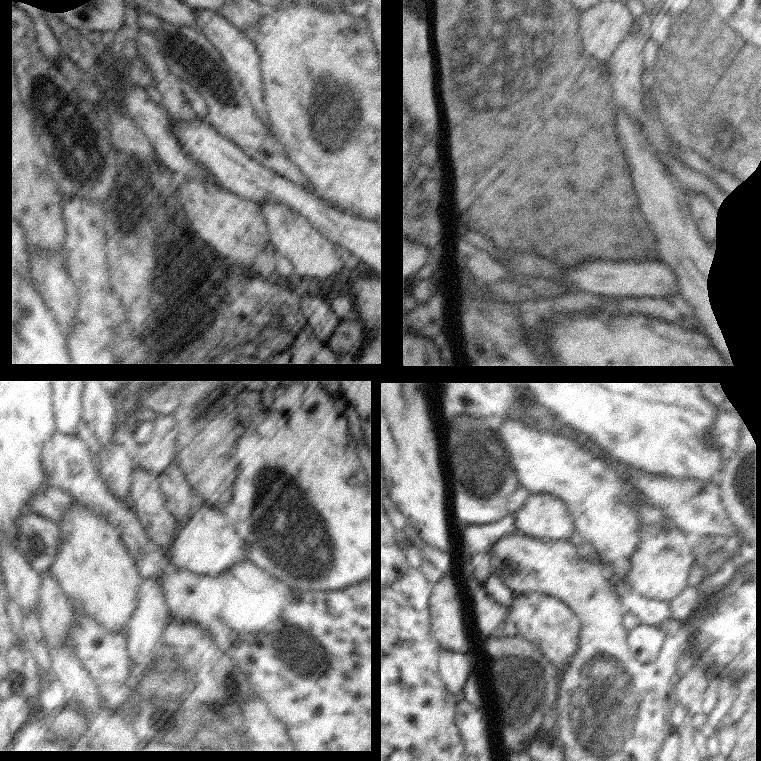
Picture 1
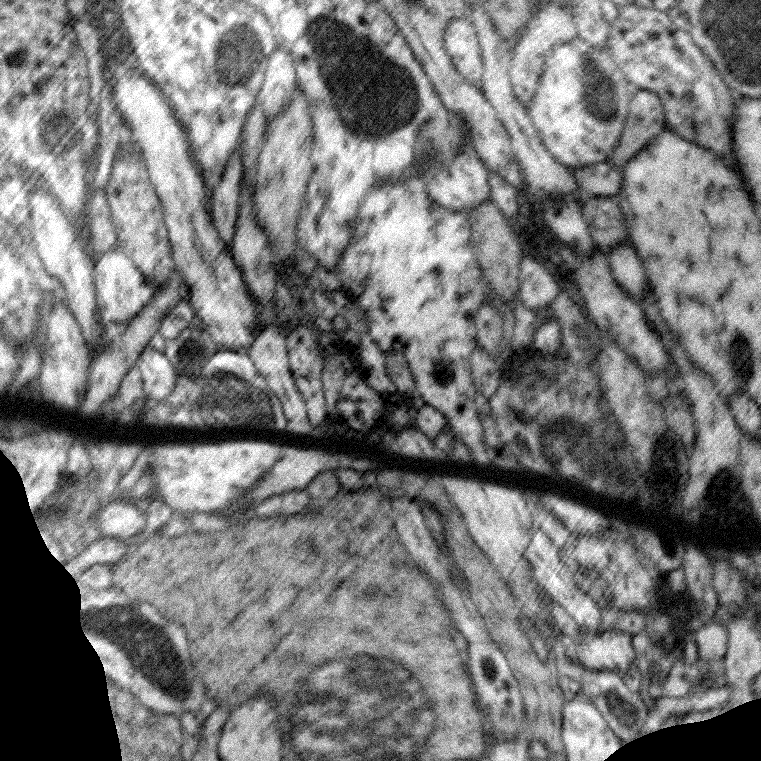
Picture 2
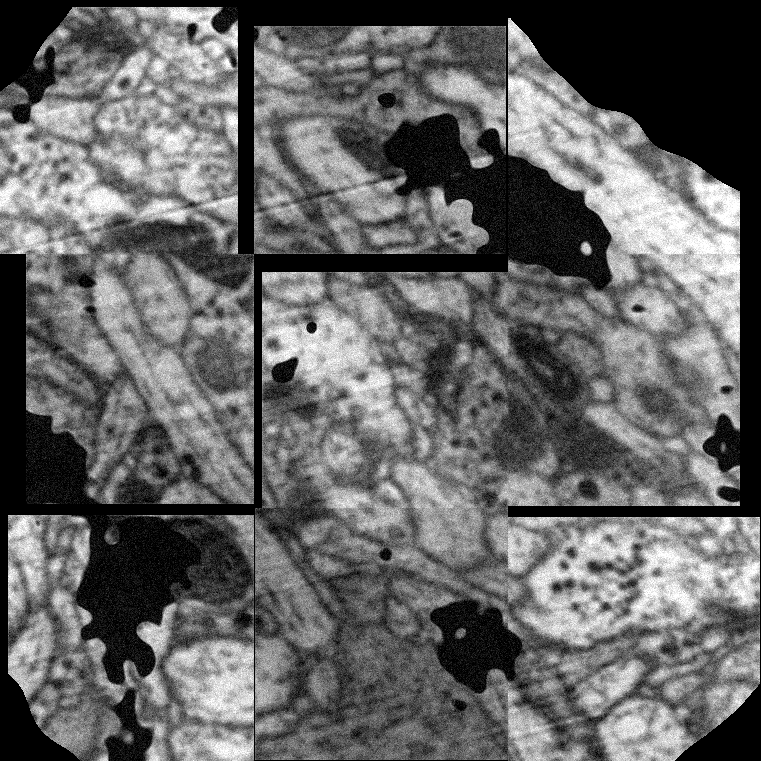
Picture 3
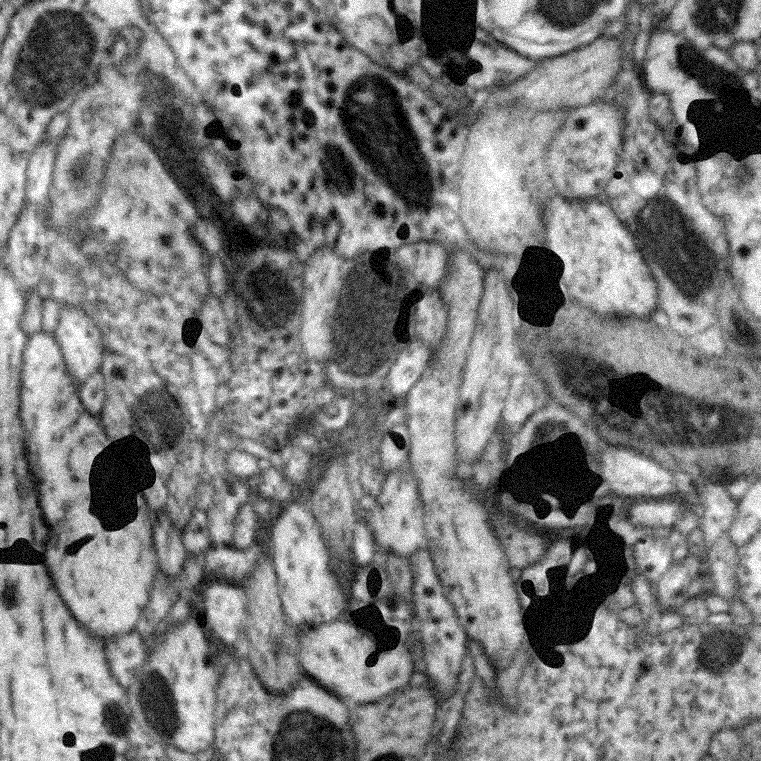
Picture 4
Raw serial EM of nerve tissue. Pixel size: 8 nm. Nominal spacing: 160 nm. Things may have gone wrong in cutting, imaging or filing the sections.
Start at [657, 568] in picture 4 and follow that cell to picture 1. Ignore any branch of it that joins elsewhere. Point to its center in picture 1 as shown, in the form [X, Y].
[541, 516]

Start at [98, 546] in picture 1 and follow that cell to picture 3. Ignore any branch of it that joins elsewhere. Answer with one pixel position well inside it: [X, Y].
[366, 172]

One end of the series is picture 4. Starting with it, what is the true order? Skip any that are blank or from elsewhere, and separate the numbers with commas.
4, 3, 2, 1

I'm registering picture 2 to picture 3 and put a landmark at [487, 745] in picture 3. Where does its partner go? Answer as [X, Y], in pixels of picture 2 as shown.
[458, 661]

